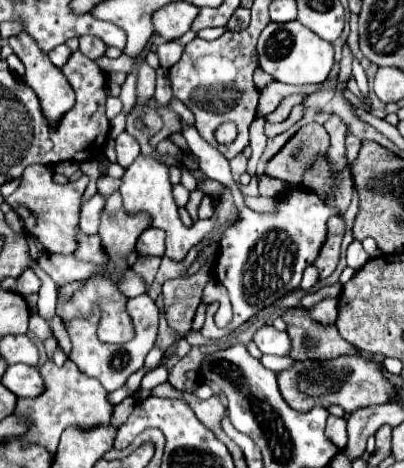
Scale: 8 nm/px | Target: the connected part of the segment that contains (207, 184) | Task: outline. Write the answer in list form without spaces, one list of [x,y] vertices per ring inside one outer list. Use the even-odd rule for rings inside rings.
[[[205,177],[205,181],[203,183],[199,183],[199,189],[203,191],[203,193],[207,193],[207,195],[213,195],[213,197],[217,197],[219,193],[223,193],[223,185],[221,183],[217,183],[217,181],[211,181],[211,179],[207,179]]]

